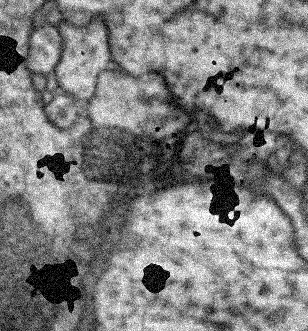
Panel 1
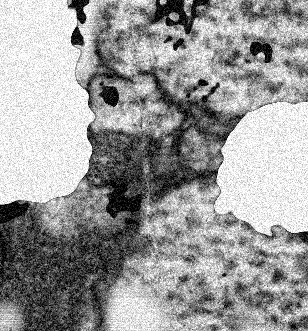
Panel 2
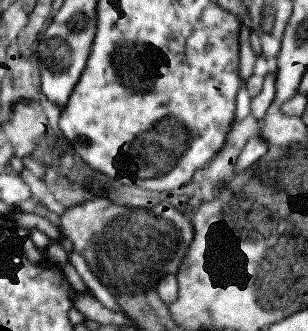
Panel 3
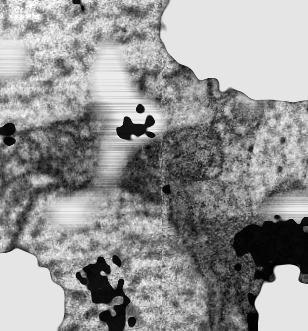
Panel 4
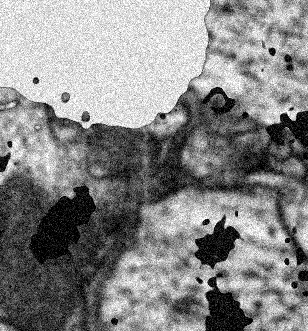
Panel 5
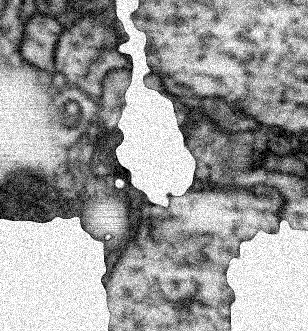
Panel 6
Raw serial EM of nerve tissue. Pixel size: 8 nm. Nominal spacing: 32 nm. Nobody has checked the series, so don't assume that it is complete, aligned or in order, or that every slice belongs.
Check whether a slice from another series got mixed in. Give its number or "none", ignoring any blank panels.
3

